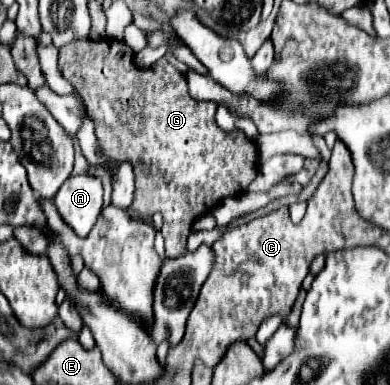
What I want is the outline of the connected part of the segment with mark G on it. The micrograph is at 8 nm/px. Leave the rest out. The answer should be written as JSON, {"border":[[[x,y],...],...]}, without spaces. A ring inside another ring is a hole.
{"border":[[[76,39],[76,43],[68,43],[60,49],[58,67],[60,73],[72,83],[74,91],[82,95],[86,111],[94,119],[100,153],[106,155],[112,165],[128,161],[134,167],[136,193],[132,209],[140,215],[164,215],[162,235],[166,241],[166,257],[178,257],[186,253],[186,239],[196,217],[214,209],[222,199],[234,197],[236,193],[248,189],[250,181],[256,177],[256,145],[238,129],[230,133],[220,129],[216,123],[218,105],[212,101],[192,99],[188,95],[184,73],[172,67],[165,58],[151,67],[138,69],[134,57],[135,53],[124,41]]]}

